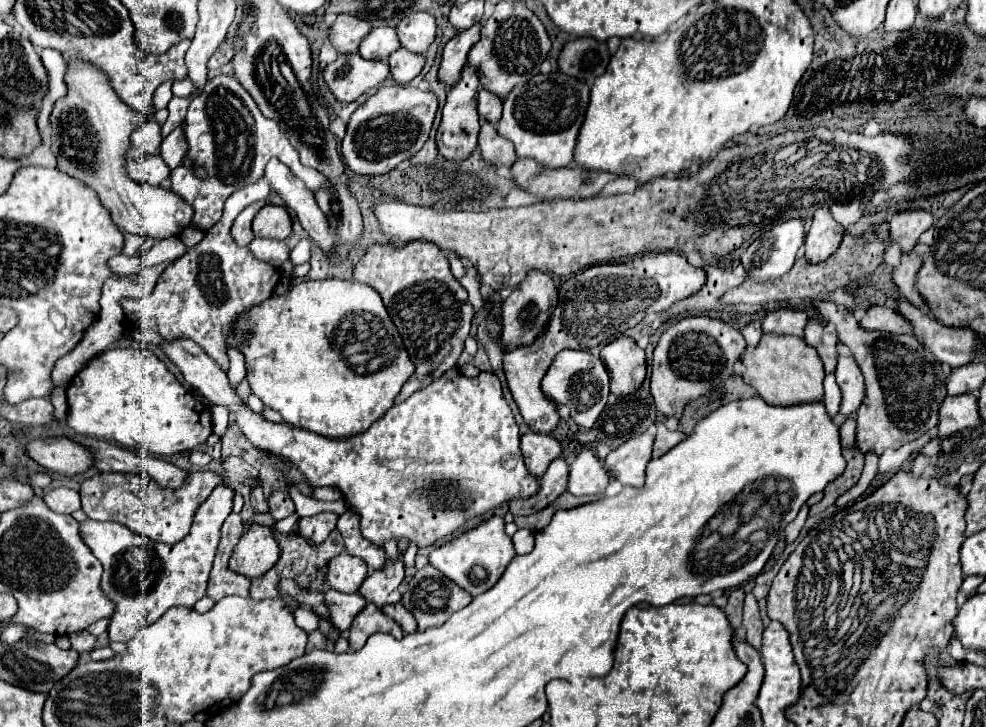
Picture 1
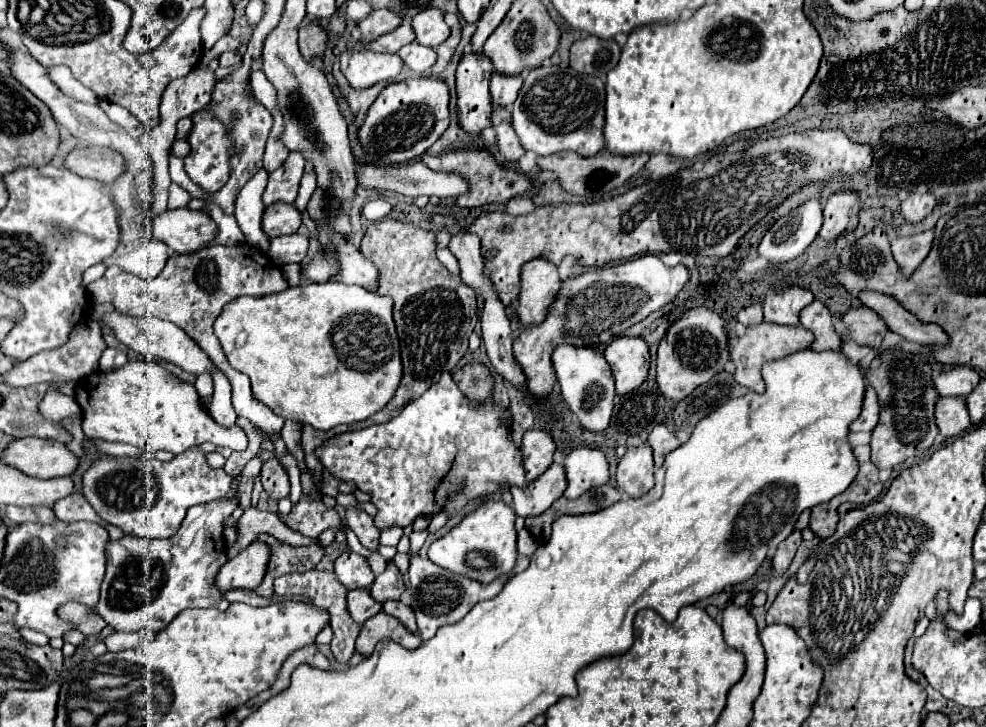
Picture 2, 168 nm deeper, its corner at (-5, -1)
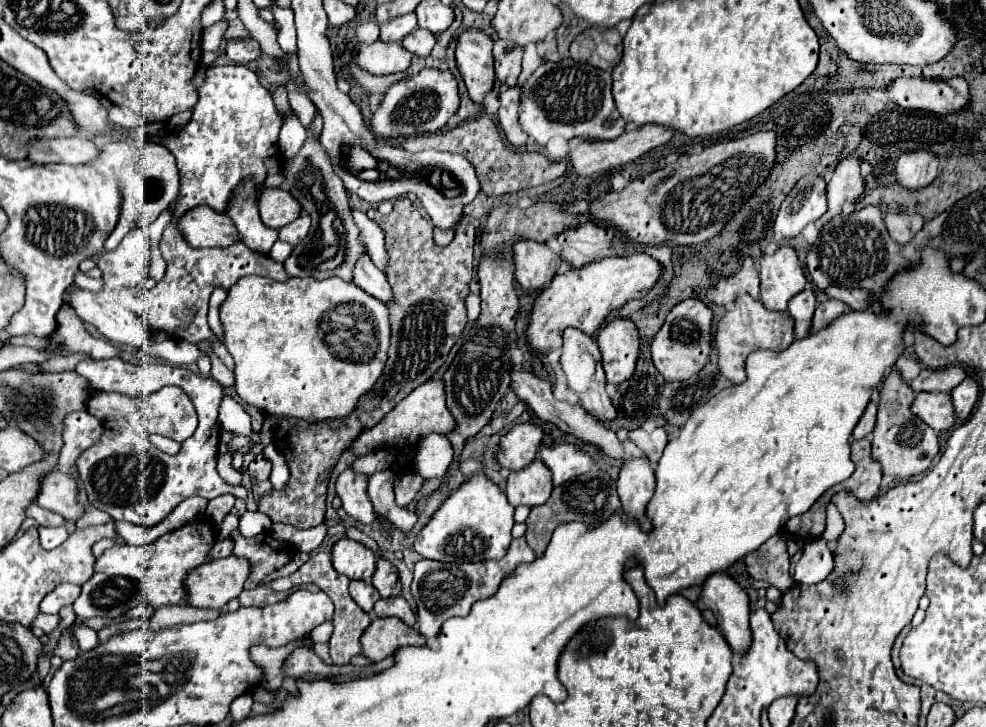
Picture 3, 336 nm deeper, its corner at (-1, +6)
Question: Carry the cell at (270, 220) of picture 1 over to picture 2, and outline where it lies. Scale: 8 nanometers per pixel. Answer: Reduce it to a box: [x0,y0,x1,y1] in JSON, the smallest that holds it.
[261,203,301,237]

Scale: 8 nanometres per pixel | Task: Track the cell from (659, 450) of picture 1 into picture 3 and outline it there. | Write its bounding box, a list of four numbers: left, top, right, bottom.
[629,428,667,462]

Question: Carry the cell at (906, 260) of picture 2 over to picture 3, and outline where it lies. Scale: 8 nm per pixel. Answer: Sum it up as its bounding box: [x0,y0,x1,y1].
[883,212,923,244]

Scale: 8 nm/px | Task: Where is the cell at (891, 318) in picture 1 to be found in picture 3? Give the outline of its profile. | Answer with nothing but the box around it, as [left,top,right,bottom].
[809,300,849,334]

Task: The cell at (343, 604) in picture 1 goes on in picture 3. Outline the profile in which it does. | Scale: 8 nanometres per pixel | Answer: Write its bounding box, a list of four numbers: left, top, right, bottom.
[349,580,379,610]

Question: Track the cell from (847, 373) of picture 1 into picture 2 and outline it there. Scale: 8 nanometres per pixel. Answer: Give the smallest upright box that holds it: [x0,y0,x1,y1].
[851,385,879,431]

